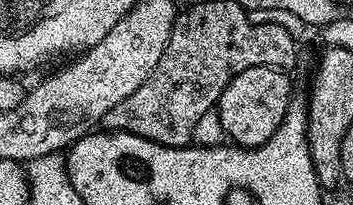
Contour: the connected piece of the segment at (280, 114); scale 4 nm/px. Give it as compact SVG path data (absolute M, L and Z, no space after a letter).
M257 66L240 72L224 88L218 98L217 111L224 124L226 138L239 146L259 146L268 140L280 128L284 116L290 107L291 75L276 66Z

